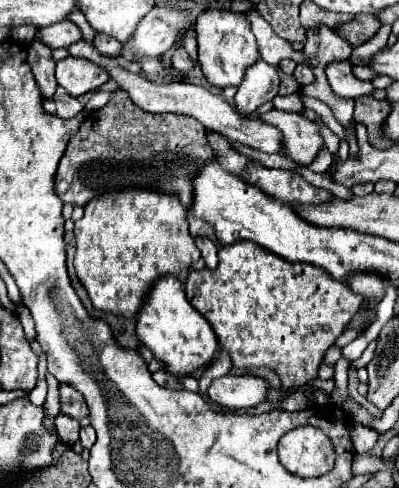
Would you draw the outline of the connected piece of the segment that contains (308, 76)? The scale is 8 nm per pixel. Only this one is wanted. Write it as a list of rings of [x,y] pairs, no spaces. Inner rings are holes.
[[[305,64],[297,65],[294,70],[294,76],[301,86],[308,85],[315,80],[312,70],[310,70],[309,66]]]

